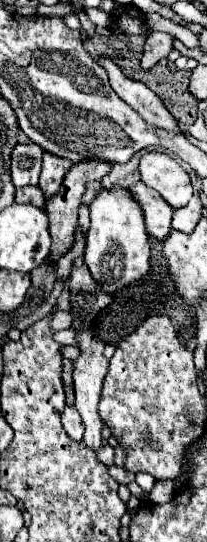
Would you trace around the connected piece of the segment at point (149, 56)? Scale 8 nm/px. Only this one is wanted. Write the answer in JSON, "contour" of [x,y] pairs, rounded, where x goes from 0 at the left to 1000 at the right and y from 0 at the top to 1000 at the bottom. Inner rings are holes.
{"contour":[[[720,61],[700,87],[691,87],[691,101],[681,101],[681,124],[691,127],[729,127],[758,113],[797,109],[836,90],[836,68],[807,61]]]}

